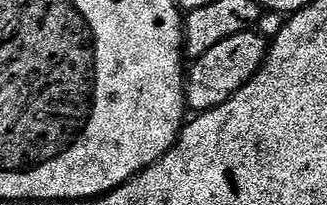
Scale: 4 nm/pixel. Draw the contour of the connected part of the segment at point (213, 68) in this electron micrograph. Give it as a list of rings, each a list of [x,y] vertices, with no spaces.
[[[245,30],[228,40],[220,40],[216,48],[204,52],[204,56],[193,59],[191,68],[186,74],[186,105],[191,111],[201,112],[223,106],[244,84],[256,76],[268,55],[268,42],[254,30]]]

